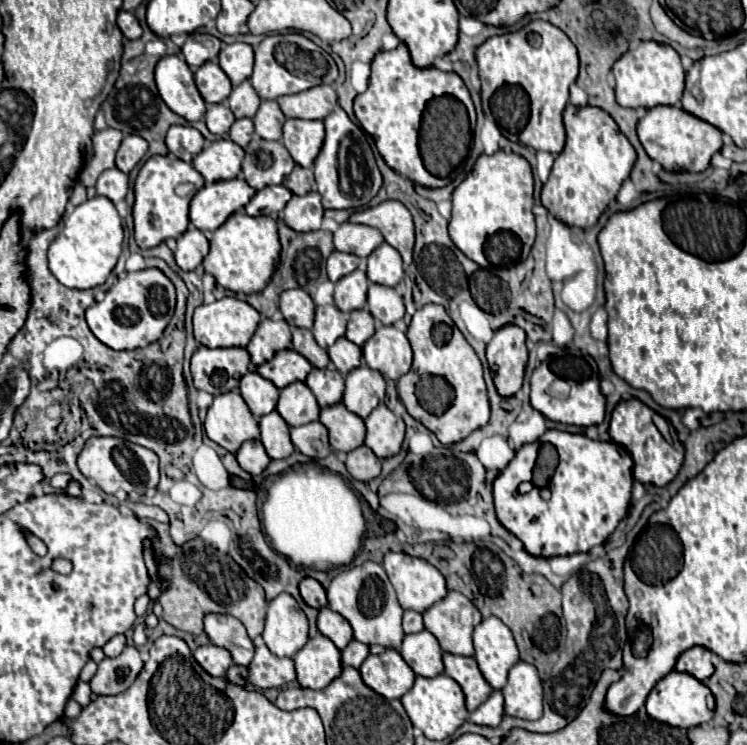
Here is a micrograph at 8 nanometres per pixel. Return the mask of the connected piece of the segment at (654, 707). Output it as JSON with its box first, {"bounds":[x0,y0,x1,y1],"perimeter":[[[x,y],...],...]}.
{"bounds":[646,670,712,728],"perimeter":[[[674,670],[654,686],[654,690],[646,700],[646,712],[648,716],[652,716],[652,720],[672,724],[674,728],[694,728],[694,726],[706,724],[712,718],[712,712],[708,710],[708,704],[706,704],[708,694],[710,690],[700,680],[696,680],[690,674],[680,674]]]}

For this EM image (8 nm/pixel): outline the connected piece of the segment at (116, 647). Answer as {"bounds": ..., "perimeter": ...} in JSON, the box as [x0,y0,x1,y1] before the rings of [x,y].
{"bounds":[102,634,126,658],"perimeter":[[[120,634],[120,636],[114,636],[102,650],[108,658],[116,658],[124,648],[126,648],[126,638]]]}

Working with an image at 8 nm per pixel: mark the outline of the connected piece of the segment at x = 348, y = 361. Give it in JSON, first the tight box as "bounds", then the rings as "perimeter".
{"bounds":[328,338,362,376],"perimeter":[[[338,338],[336,344],[328,348],[328,356],[342,376],[362,364],[362,348],[352,344],[348,338]]]}

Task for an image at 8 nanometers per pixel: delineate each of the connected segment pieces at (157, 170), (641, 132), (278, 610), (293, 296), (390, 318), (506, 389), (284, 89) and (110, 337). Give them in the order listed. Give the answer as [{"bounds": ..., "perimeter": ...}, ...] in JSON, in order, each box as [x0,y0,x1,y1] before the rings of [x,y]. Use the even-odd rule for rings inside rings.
[{"bounds":[134,156,204,248],"perimeter":[[[152,156],[140,168],[134,182],[134,236],[140,248],[154,248],[166,238],[178,238],[188,228],[188,204],[204,186],[204,178],[192,164],[174,156]]]},{"bounds":[638,106,722,172],"perimeter":[[[656,106],[646,112],[646,116],[638,122],[638,138],[646,150],[646,154],[654,160],[660,162],[668,172],[704,172],[710,166],[710,160],[716,152],[722,148],[722,132],[714,128],[712,124],[684,112],[678,106]]]},{"bounds":[262,594,308,658],"perimeter":[[[280,594],[268,604],[262,638],[272,654],[292,658],[308,640],[308,620],[290,594]]]},{"bounds":[280,290,314,328],"perimeter":[[[288,290],[280,294],[280,312],[290,326],[312,328],[314,322],[314,302],[304,290]]]},{"bounds":[368,284,404,324],"perimeter":[[[370,284],[368,288],[368,310],[382,324],[394,324],[404,316],[402,298],[394,292],[394,288]]]},{"bounds":[486,324,528,398],"perimeter":[[[512,324],[496,330],[486,348],[486,358],[498,394],[506,398],[514,396],[522,388],[524,368],[528,360],[524,330]]]},{"bounds":[250,34,338,100],"perimeter":[[[304,34],[266,36],[254,48],[254,54],[256,64],[250,82],[262,100],[276,100],[278,96],[296,94],[318,84],[334,84],[334,80],[338,78],[338,66],[332,60],[332,56],[324,52],[320,46],[316,46],[312,40],[308,40]],[[326,62],[328,62],[328,74],[326,74]]]},{"bounds":[86,268,174,350],"perimeter":[[[146,268],[130,272],[106,292],[106,298],[86,310],[86,322],[92,334],[112,350],[134,350],[156,342],[174,314],[174,284],[158,270]]]}]

